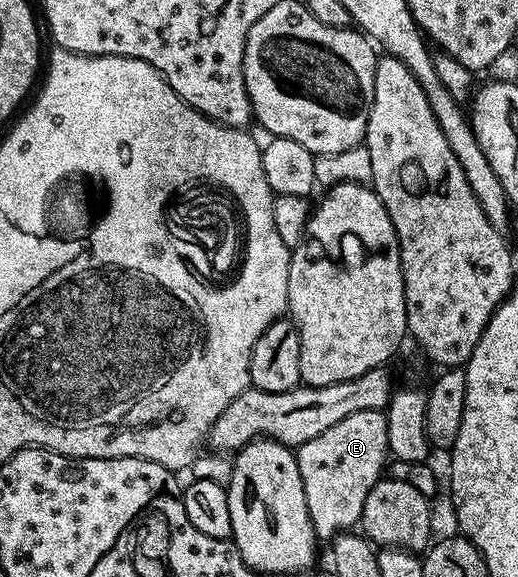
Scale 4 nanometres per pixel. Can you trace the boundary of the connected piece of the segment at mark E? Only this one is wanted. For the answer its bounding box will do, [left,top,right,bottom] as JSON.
[295,412,389,541]

